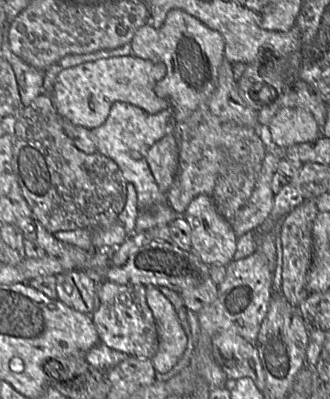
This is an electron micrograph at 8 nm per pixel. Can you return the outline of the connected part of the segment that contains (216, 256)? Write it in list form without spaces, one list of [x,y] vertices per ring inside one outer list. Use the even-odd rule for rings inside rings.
[[[198,195],[182,216],[191,227],[192,251],[206,264],[227,265],[234,259],[238,235],[217,210],[210,195]]]

